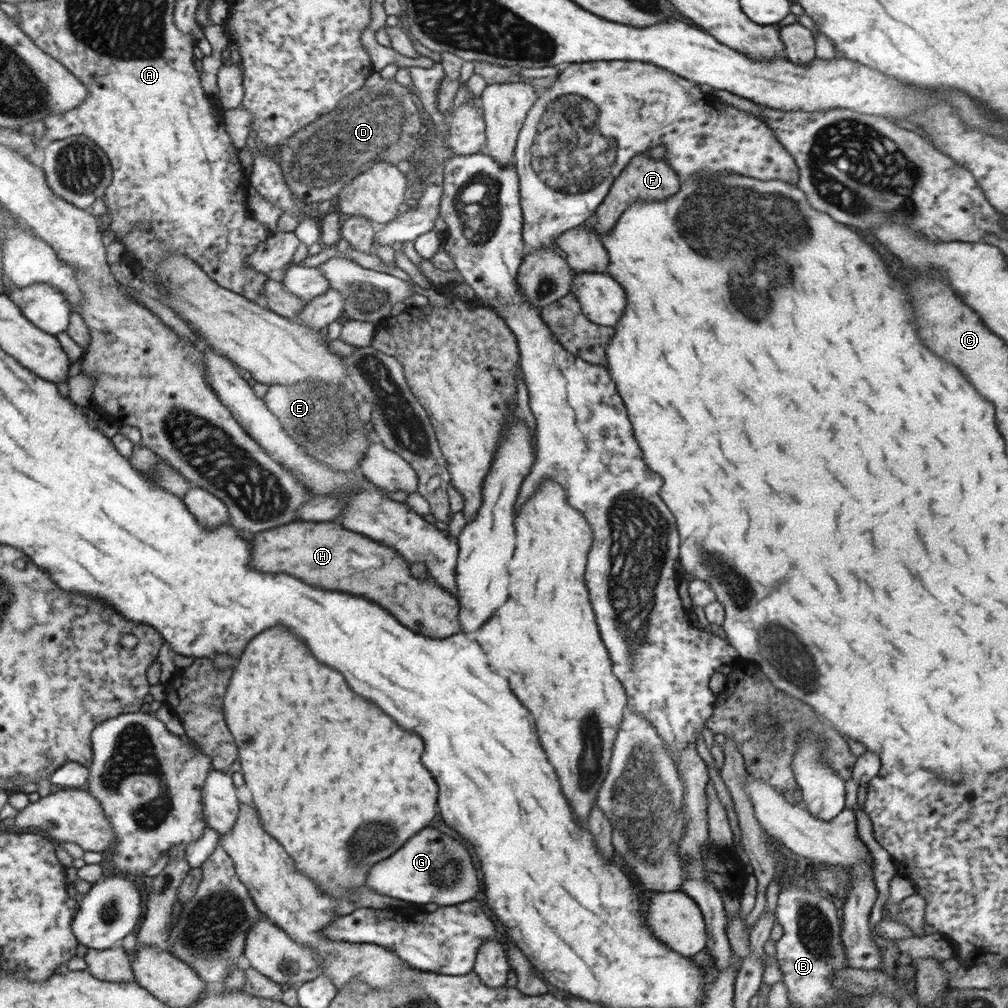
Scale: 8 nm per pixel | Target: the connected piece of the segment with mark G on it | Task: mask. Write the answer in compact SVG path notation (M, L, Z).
M426 827L406 841L406 844L394 852L394 855L374 864L365 878L365 886L375 890L378 894L391 896L405 902L418 905L433 902L442 907L454 906L469 900L478 900L482 896L482 872L478 870L478 860L474 860L474 852L466 848L466 844L458 841L458 836L450 832L450 828Z

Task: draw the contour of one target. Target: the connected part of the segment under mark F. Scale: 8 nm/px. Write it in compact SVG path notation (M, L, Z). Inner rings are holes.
M648 152L634 156L627 166L623 168L623 171L614 179L606 198L604 198L602 204L596 209L594 218L596 218L595 227L597 228L597 232L601 236L609 235L620 215L632 203L665 201L672 195L677 194L680 185L680 178L677 172L668 164L666 157L654 159L648 155Z

